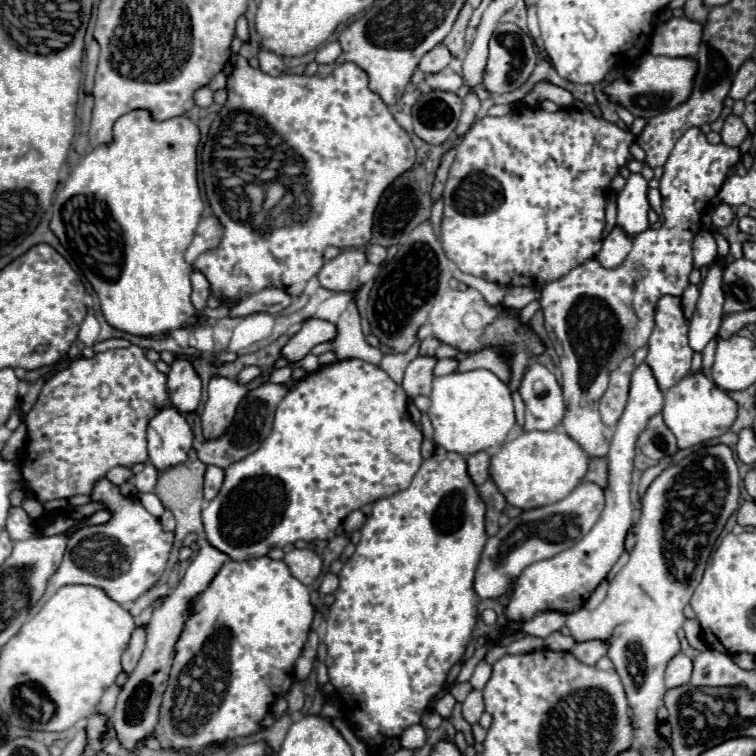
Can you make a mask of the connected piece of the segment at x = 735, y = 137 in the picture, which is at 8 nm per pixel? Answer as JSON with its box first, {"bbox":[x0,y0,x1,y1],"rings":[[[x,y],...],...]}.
{"bbox":[722,115,748,147],"rings":[[[728,115],[724,127],[722,127],[722,143],[728,147],[740,147],[740,143],[746,139],[748,129],[744,125],[744,121],[736,115]]]}

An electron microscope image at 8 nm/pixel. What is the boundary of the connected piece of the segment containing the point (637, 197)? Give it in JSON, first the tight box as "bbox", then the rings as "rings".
{"bbox":[616,173,650,235],"rings":[[[640,173],[628,177],[626,187],[618,193],[618,219],[616,223],[628,233],[638,235],[650,227],[648,223],[648,181]]]}

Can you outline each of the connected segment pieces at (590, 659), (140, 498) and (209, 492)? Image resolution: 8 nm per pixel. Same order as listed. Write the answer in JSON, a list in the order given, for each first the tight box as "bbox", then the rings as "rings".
[{"bbox":[572,641,608,665],"rings":[[[586,641],[586,643],[576,643],[572,649],[580,649],[578,653],[574,651],[574,655],[580,663],[594,665],[598,659],[602,659],[608,645],[604,645],[604,641]]]},{"bbox":[134,493,166,517],"rings":[[[144,493],[144,495],[136,495],[134,497],[134,501],[138,501],[140,505],[144,505],[154,517],[160,517],[166,509],[164,509],[164,505],[160,503],[160,499],[154,495],[154,493]]]},{"bbox":[204,465,224,501],"rings":[[[210,465],[206,469],[206,475],[204,475],[204,499],[206,501],[212,501],[212,497],[216,497],[222,481],[224,481],[224,471]]]}]

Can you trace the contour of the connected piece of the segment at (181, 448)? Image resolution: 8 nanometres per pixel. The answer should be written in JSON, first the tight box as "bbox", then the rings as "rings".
{"bbox":[148,405,192,471],"rings":[[[174,405],[162,407],[148,423],[148,455],[158,471],[184,463],[192,441],[192,429]]]}

